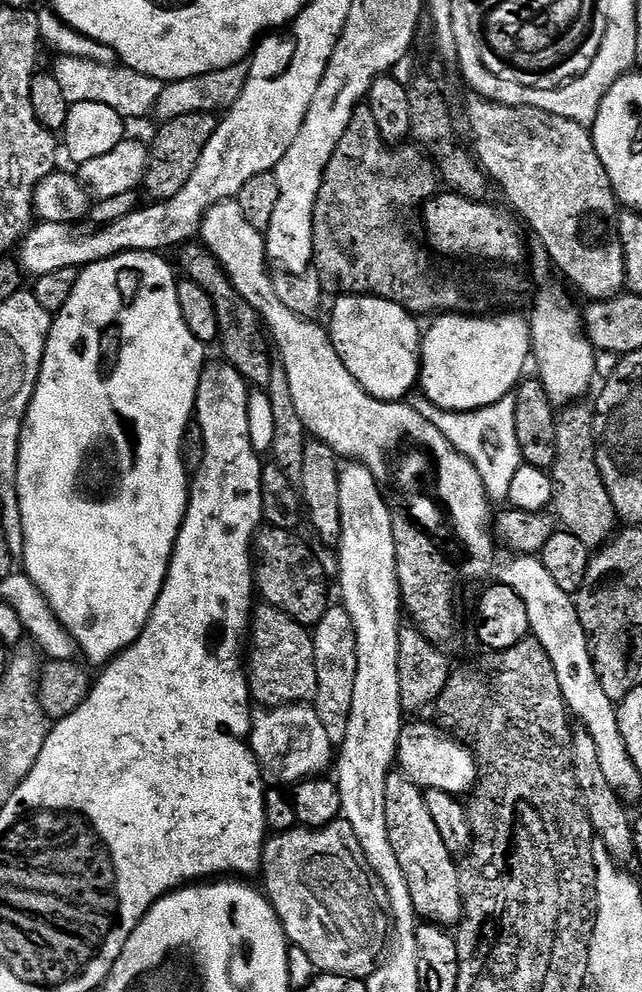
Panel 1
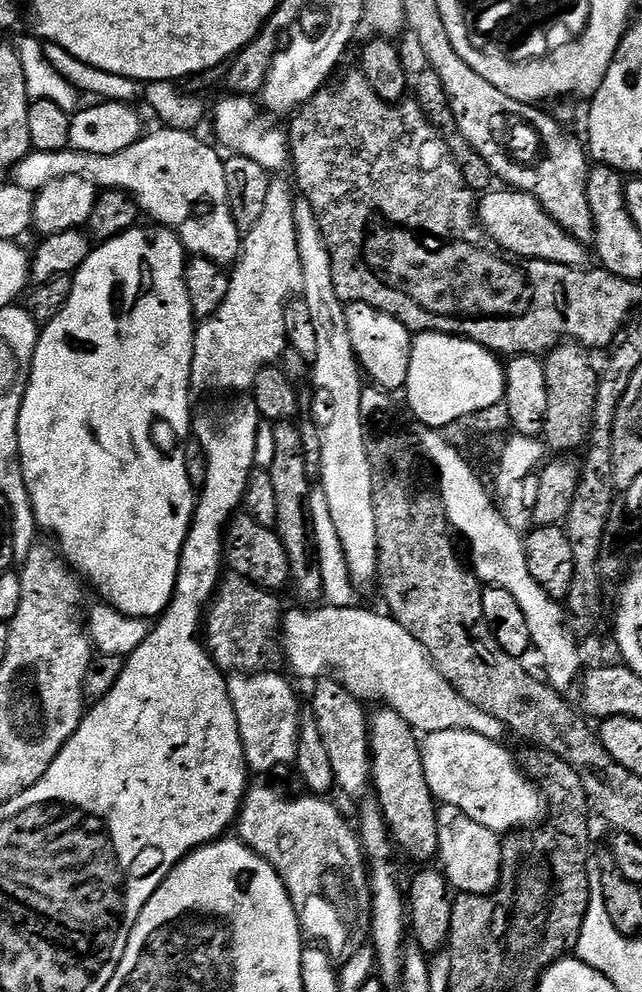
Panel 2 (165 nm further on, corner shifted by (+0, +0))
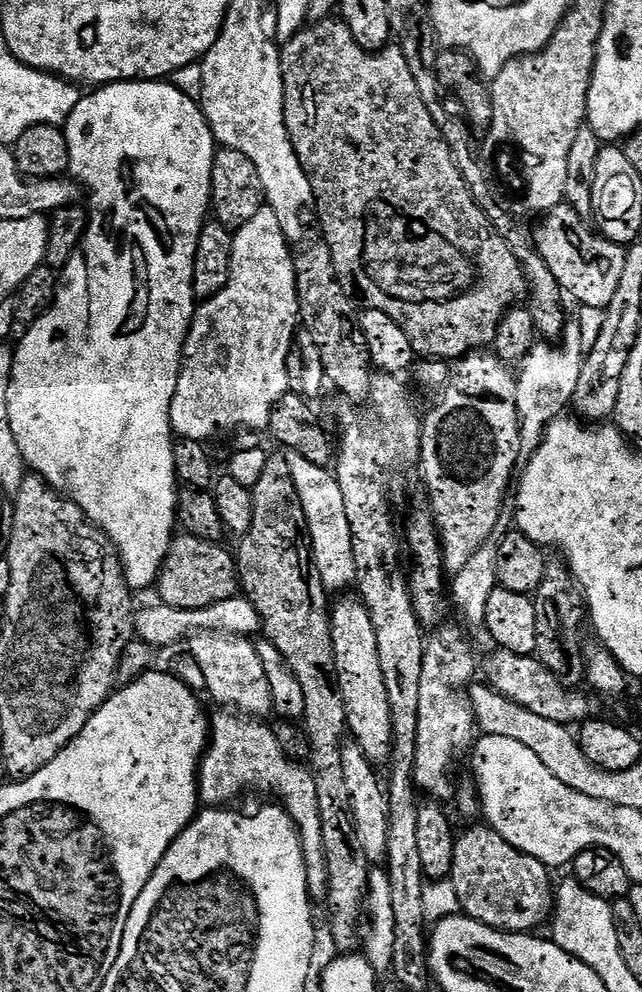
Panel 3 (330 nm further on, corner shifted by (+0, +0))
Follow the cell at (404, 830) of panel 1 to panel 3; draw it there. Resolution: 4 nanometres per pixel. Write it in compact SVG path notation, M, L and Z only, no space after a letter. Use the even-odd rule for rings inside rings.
M357 597L344 598L331 607L331 640L334 642L338 684L343 694L348 732L373 766L387 765L392 758L393 719L378 655L378 638L369 612Z

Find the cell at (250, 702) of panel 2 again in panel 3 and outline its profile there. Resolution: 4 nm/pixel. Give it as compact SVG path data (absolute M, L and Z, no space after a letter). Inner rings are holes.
M200 632L189 640L188 653L200 664L206 679L207 695L210 694L221 707L234 707L239 713L252 718L266 718L273 713L264 664L249 639L219 632Z

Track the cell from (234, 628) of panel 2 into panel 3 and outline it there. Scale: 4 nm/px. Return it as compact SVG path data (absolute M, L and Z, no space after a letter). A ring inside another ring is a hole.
M177 535L172 541L171 550L168 551L168 559L160 570L159 599L175 608L194 610L214 606L237 595L236 558L231 551L228 553L224 546L215 540L203 540L201 536Z

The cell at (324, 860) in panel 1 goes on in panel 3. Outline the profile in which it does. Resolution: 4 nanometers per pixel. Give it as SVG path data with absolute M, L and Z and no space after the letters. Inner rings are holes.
M220 710L210 720L210 739L207 749L200 762L198 783L200 785L201 801L208 808L228 806L235 796L243 794L247 788L261 788L264 792L273 792L285 812L296 824L296 830L300 834L300 845L304 851L304 865L308 871L308 891L313 897L323 897L328 891L327 854L323 848L322 814L319 813L317 787L311 771L302 763L295 764L284 753L280 740L265 725L266 722L251 718L230 710Z

